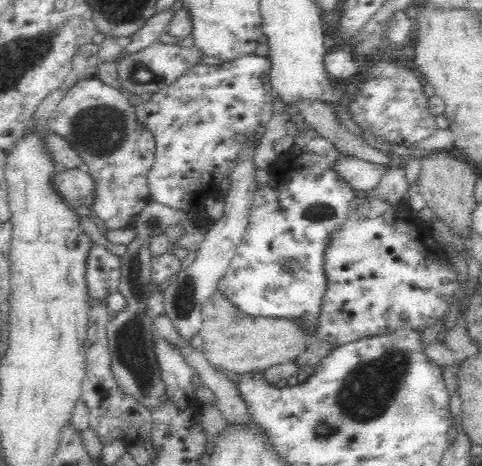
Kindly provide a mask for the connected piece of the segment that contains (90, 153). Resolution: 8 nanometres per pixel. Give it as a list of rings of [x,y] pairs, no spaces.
[[[97,76],[76,82],[65,93],[64,99],[56,106],[56,111],[50,115],[48,127],[51,133],[56,133],[68,138],[68,141],[78,150],[83,157],[84,168],[92,174],[96,182],[95,198],[91,211],[96,213],[109,230],[130,228],[135,221],[135,216],[142,213],[142,209],[151,200],[147,174],[152,167],[155,143],[153,135],[138,120],[135,107],[128,100],[124,91],[117,90]]]

